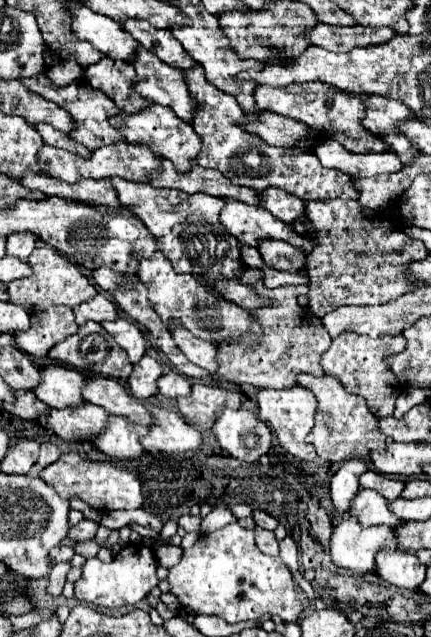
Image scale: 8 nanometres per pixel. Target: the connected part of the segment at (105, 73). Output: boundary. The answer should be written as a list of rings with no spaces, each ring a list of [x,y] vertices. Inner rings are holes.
[[[104,57],[102,61],[90,65],[84,69],[84,79],[100,89],[102,93],[110,95],[118,109],[134,113],[142,107],[148,107],[150,101],[142,99],[134,89],[134,69],[126,61],[116,61],[110,57]]]

